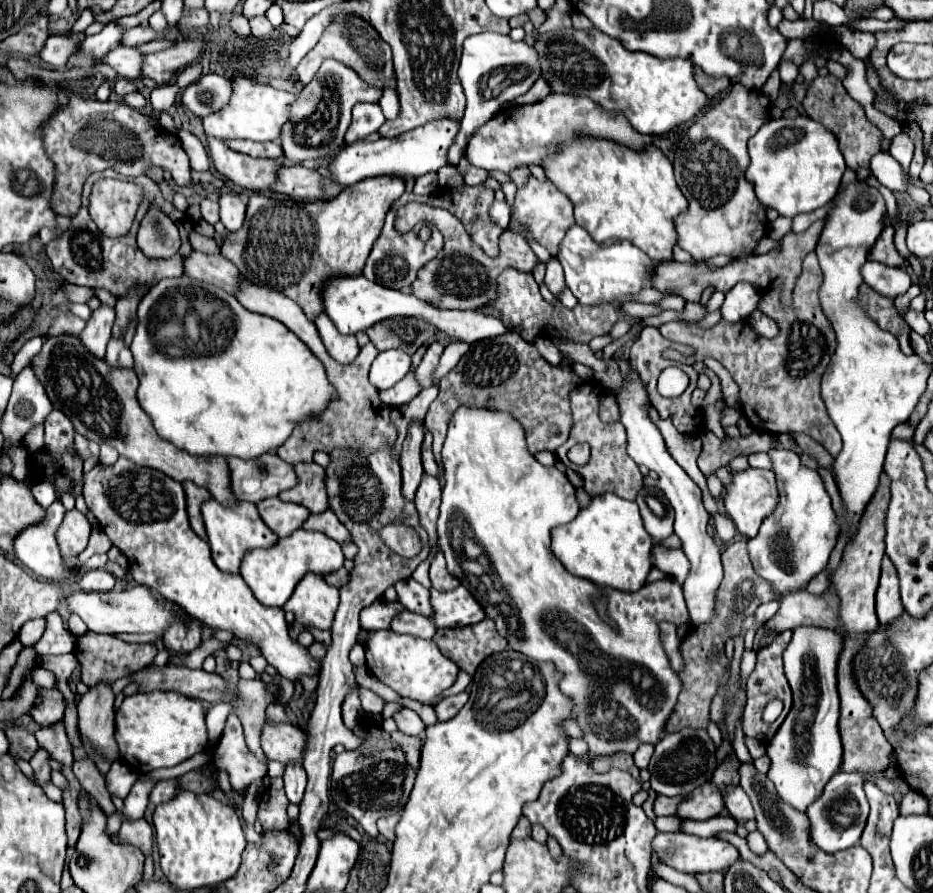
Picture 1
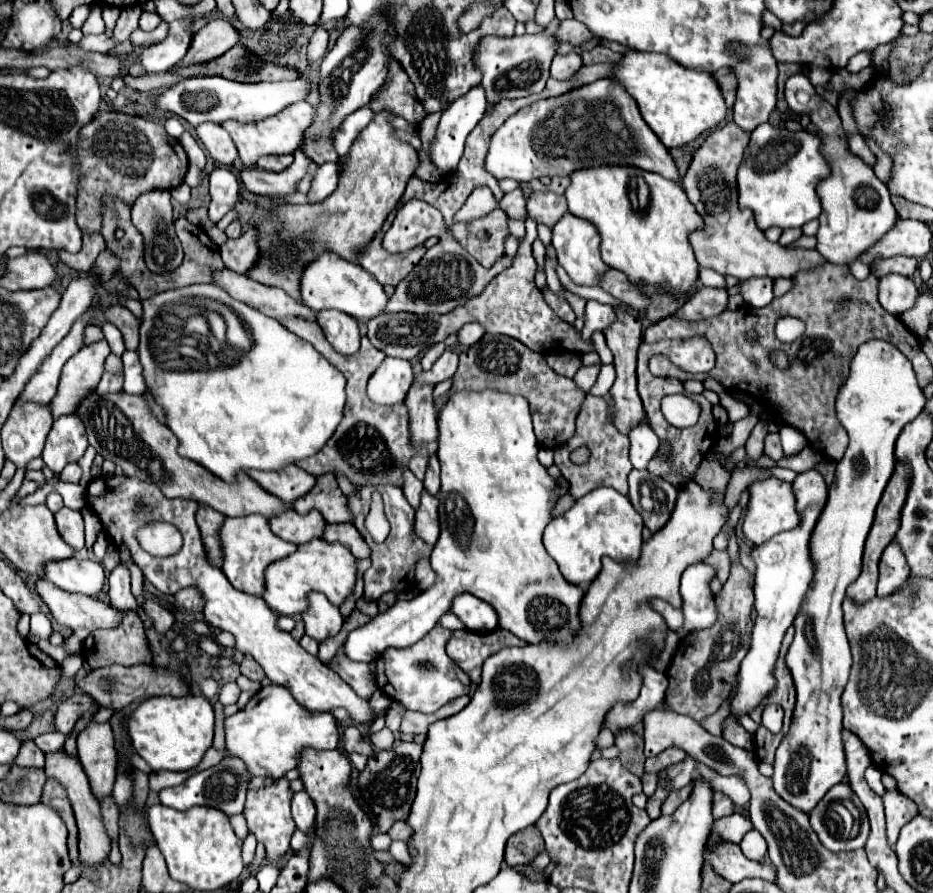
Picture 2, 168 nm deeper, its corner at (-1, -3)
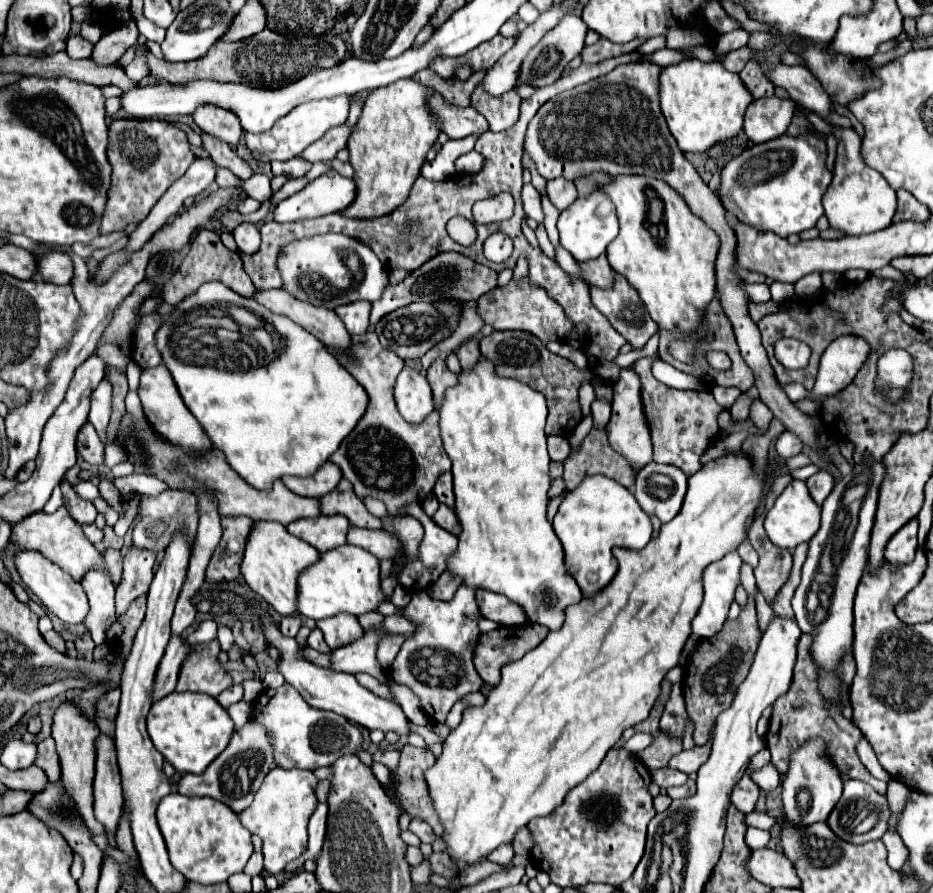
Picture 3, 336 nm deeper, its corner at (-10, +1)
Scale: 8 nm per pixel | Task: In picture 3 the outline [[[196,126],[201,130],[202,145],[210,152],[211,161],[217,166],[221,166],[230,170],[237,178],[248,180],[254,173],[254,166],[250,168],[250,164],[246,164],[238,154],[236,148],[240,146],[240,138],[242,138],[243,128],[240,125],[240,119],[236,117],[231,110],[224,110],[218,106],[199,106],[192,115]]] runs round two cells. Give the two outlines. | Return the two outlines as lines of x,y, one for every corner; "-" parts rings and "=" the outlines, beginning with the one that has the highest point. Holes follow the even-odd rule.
211,105
199,106
192,118
202,133
211,134
233,148
240,146
243,128
240,119
231,110
=
202,133
202,145
210,152
211,161
217,166
221,166
230,170
237,178
248,180
254,173
254,166
250,168
250,164
246,164
238,154
236,154
236,148
228,146
225,142
222,142
216,138
213,138
211,134

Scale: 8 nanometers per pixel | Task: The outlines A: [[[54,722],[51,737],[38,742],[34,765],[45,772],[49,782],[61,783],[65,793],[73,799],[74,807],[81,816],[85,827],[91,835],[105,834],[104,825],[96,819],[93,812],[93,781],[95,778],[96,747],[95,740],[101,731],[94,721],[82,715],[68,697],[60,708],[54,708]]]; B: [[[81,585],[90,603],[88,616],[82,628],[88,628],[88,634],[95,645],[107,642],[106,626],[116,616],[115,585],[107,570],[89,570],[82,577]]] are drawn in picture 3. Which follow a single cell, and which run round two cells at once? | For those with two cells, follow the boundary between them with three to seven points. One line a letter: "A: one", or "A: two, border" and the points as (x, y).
A: two, border (51, 736), (58, 756), (60, 782)
B: one

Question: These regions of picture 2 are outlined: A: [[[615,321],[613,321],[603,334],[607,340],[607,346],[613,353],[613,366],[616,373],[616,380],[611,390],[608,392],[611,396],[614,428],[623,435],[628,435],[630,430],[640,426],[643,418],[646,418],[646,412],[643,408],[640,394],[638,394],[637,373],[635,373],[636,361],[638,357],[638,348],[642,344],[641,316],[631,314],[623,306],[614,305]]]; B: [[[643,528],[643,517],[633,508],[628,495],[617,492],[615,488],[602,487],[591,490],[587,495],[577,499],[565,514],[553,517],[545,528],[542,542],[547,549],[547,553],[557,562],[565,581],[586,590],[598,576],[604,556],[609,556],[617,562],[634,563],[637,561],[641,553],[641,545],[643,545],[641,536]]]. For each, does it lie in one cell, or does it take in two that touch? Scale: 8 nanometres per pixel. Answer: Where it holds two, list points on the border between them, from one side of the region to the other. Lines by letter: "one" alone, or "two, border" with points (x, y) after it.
A: one
B: one

